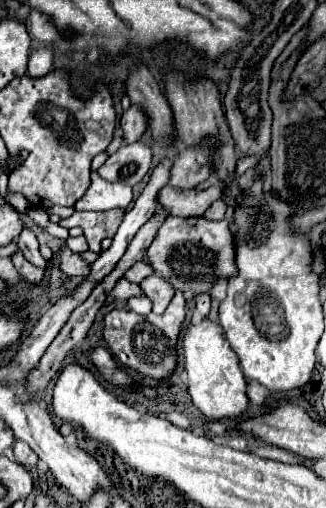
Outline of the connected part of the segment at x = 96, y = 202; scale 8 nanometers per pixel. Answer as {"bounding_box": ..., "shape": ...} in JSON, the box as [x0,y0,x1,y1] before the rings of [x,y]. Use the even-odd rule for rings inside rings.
{"bounding_box":[74,152,132,209],"shape":[[[106,152],[101,153],[94,157],[91,163],[91,185],[88,191],[84,193],[84,197],[74,205],[76,209],[126,209],[128,203],[132,202],[132,187],[124,185],[124,183],[108,183],[98,175],[98,168],[102,166],[108,155]]]}

